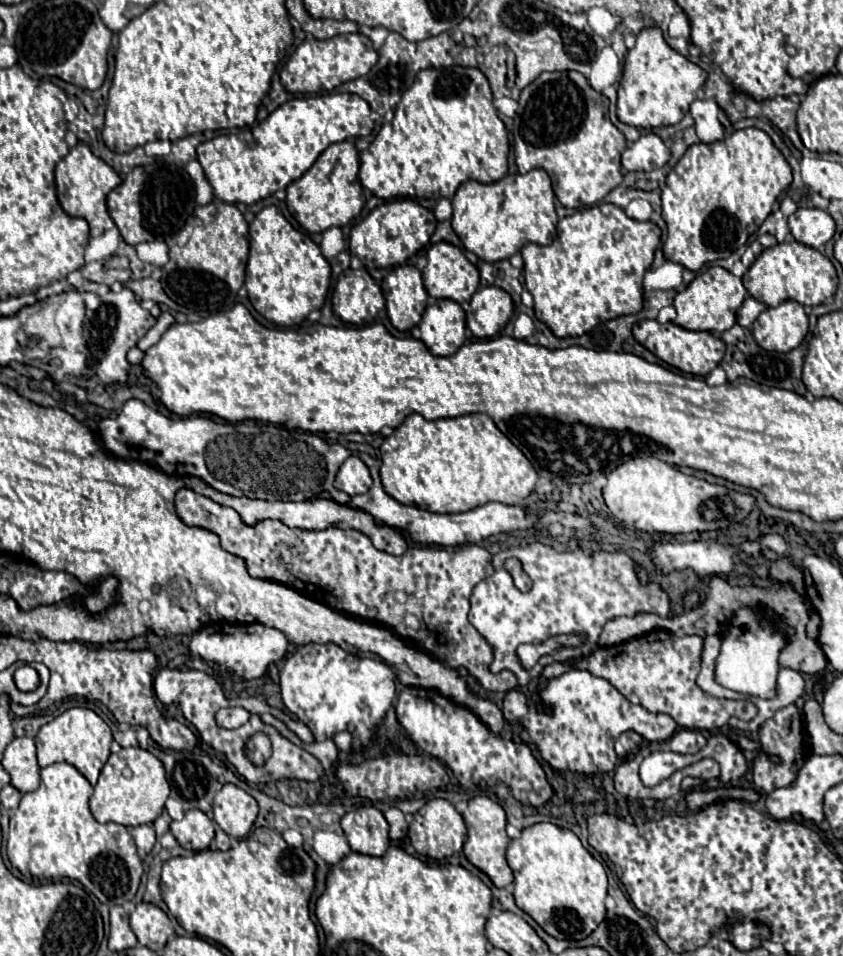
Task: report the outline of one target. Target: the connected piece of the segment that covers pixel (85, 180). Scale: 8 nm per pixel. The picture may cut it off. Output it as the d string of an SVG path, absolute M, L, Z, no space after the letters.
M78 142L56 166L56 192L66 214L86 218L90 224L90 236L100 236L104 230L114 226L114 220L106 208L106 196L120 184L120 176L102 158L94 156L88 144Z

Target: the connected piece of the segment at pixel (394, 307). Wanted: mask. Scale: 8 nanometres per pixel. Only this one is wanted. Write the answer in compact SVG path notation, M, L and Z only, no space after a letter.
M398 266L382 282L386 312L394 328L414 328L426 308L428 292L424 290L422 272L416 266Z

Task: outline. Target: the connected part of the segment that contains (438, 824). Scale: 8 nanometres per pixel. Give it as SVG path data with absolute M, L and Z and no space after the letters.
M434 798L414 814L414 820L410 824L410 842L418 854L442 860L446 856L460 852L464 840L466 840L466 824L462 820L462 814L448 800Z

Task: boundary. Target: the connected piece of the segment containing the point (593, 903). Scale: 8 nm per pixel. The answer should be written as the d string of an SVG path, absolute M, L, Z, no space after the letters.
M550 822L532 824L522 830L520 838L508 844L506 860L510 868L514 870L514 898L516 898L518 908L530 914L550 936L558 940L582 940L590 936L596 930L596 926L604 920L606 916L604 898L606 898L606 888L608 888L606 870L582 846L580 838L572 830L558 828L556 824L550 824Z

